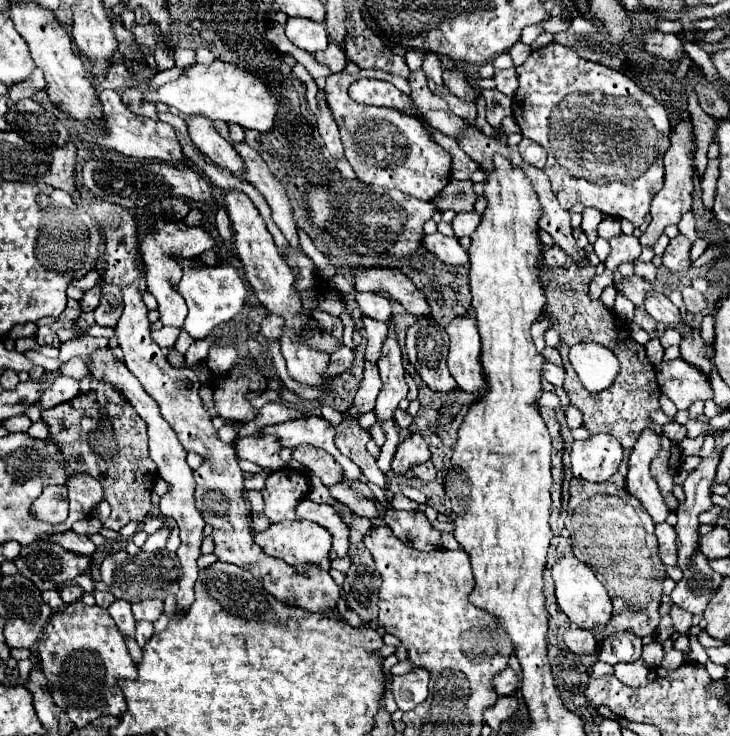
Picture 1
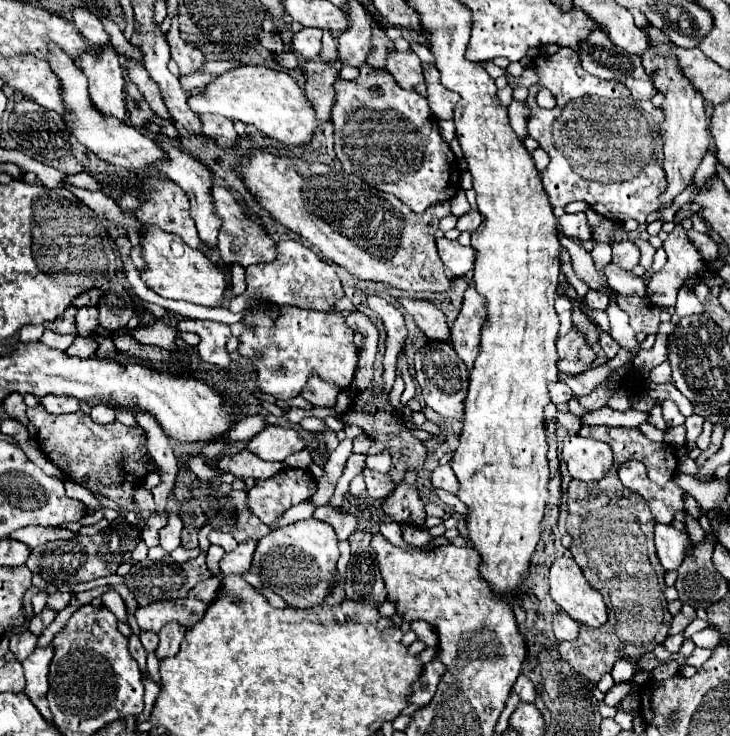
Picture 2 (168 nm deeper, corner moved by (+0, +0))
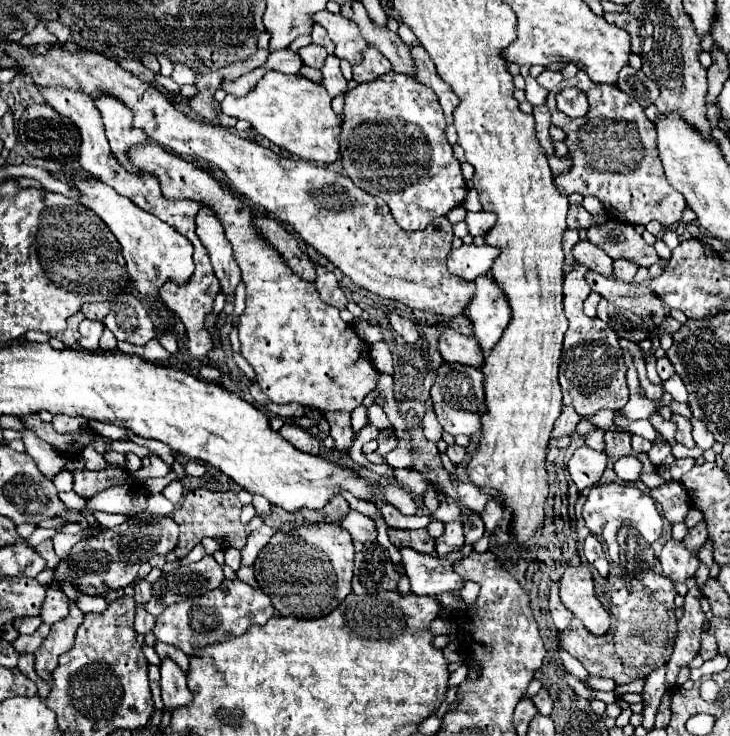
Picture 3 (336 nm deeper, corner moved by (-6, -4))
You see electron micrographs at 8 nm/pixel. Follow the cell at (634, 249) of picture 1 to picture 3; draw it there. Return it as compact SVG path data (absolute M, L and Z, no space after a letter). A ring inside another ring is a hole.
M614 260L612 270L616 272L616 278L618 278L620 282L632 282L632 278L634 278L638 266L632 264L630 260Z

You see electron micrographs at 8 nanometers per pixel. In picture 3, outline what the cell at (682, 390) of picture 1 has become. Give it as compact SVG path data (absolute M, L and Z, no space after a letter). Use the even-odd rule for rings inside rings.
M654 413L649 418L652 426L668 440L668 442L674 442L674 436L676 436L676 424L673 421L664 421L659 418L659 413Z

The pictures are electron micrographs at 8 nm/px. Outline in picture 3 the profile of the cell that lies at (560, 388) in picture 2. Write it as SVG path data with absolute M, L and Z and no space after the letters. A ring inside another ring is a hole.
M564 406L564 408L562 408L562 414L558 416L558 420L556 420L556 424L554 424L552 438L558 440L558 438L562 438L562 436L574 436L578 422L580 422L580 416L574 412L574 408Z

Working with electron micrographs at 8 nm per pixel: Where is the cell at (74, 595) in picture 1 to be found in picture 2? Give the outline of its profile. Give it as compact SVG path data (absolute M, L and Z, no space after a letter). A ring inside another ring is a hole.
M52 592L50 596L48 596L48 606L52 608L52 610L56 610L56 612L60 612L62 608L66 608L68 606L68 602L70 602L70 594L68 592Z

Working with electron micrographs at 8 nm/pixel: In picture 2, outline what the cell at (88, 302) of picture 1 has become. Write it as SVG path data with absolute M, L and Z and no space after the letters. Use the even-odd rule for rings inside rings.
M86 306L86 308L80 308L78 314L76 314L76 324L78 324L78 332L80 336L88 336L92 334L96 328L98 328L98 308L96 306Z

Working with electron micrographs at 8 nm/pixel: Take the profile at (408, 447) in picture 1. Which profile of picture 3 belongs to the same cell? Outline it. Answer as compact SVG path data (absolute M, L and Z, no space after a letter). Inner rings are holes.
M388 530L390 542L396 548L416 548L416 552L434 554L434 540L426 530Z

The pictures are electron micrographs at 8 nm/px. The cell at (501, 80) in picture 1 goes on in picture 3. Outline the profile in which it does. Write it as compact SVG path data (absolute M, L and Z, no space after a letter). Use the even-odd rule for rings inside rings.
M544 70L538 78L538 84L540 86L544 86L544 88L548 88L548 90L552 90L554 86L558 86L562 80L564 80L564 76L560 74L560 72L552 72L552 70Z

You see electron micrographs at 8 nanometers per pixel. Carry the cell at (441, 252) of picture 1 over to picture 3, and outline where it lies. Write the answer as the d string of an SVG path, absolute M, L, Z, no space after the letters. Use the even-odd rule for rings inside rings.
M462 246L454 248L448 254L448 270L462 278L462 280L474 280L480 274L488 274L492 268L492 262L500 254L500 248L494 246Z

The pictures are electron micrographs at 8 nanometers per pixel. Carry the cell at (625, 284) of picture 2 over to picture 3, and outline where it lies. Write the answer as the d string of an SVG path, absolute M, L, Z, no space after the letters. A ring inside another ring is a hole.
M580 240L574 248L572 248L572 256L576 262L588 266L590 270L596 270L600 272L602 276L614 280L612 276L612 258L606 256L598 246L594 246L592 242L588 240Z

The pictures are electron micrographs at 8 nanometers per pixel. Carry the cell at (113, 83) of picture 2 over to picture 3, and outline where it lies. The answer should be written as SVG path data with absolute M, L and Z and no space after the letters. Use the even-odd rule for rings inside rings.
M96 96L94 98L96 108L102 114L102 122L106 126L106 138L110 142L112 154L118 158L124 170L130 174L140 174L140 168L130 164L128 150L134 144L146 144L148 136L132 126L132 112L124 108L124 104L112 96Z

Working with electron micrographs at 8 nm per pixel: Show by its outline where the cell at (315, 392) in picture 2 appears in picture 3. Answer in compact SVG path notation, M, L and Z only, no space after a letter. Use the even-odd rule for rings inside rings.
M328 412L324 416L330 424L330 436L336 442L334 448L338 452L348 452L352 442L354 442L354 430L350 424L350 414L348 412Z

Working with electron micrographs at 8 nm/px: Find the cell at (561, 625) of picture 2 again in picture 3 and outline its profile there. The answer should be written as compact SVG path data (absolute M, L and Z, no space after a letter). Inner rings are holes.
M558 582L550 588L550 614L552 614L552 620L556 624L558 630L566 628L570 624L570 620L574 618L572 612L560 602L560 596L558 596Z

